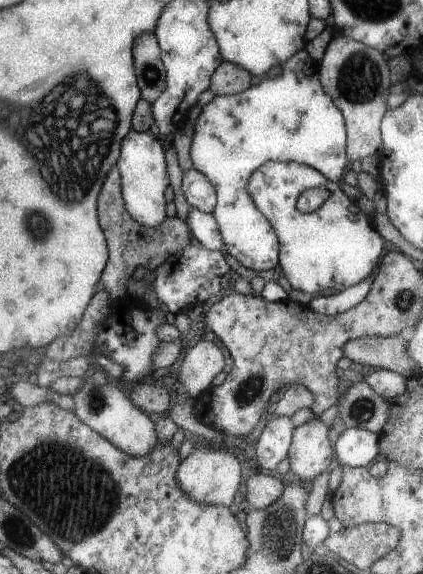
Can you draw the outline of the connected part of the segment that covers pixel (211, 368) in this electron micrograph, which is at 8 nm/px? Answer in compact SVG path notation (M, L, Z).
M199 341L186 351L180 368L180 382L193 400L208 392L214 377L222 372L226 364L222 351L212 341Z

